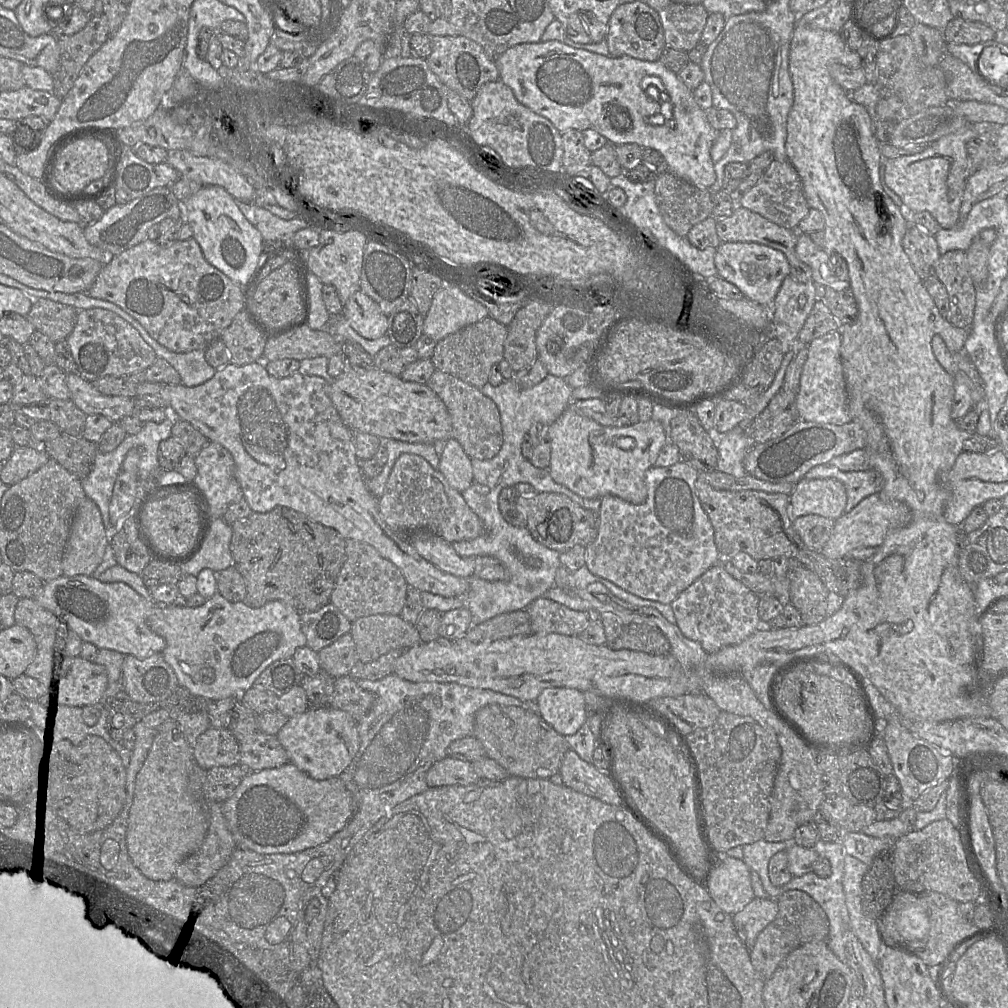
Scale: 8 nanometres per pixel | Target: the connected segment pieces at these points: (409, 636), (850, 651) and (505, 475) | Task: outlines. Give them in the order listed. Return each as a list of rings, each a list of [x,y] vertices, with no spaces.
[[[376,614],[352,622],[350,634],[355,642],[359,664],[368,664],[394,650],[406,650],[420,642],[415,625],[404,621],[400,615]]]
[[[796,25],[789,50],[789,73],[793,84],[793,104],[787,117],[787,138],[785,150],[788,161],[795,168],[802,183],[802,189],[807,204],[812,209],[821,212],[825,220],[823,250],[827,253],[839,254],[847,263],[850,286],[858,303],[858,318],[852,325],[842,326],[840,357],[845,379],[848,408],[853,422],[861,425],[866,434],[864,450],[868,454],[872,470],[878,471],[883,479],[882,488],[878,492],[883,500],[897,500],[906,504],[912,514],[912,521],[905,527],[890,531],[878,551],[869,560],[862,564],[862,584],[849,593],[841,608],[833,615],[826,617],[822,622],[802,626],[800,628],[782,628],[778,630],[757,630],[744,641],[726,646],[719,651],[708,654],[705,662],[705,675],[730,675],[740,674],[755,667],[772,663],[776,667],[784,665],[800,655],[828,652],[857,670],[863,678],[869,679],[879,692],[900,713],[901,716],[917,722],[944,722],[966,718],[990,717],[991,709],[988,704],[988,695],[994,688],[994,679],[977,666],[976,631],[980,634],[977,625],[976,600],[972,588],[962,578],[958,568],[958,553],[960,550],[959,526],[949,524],[944,520],[943,512],[951,498],[948,487],[947,473],[953,467],[959,453],[963,450],[964,440],[971,434],[959,429],[951,417],[951,408],[954,397],[954,377],[947,373],[934,356],[931,340],[934,335],[939,335],[948,350],[952,353],[962,351],[969,335],[970,328],[958,328],[949,323],[942,316],[934,303],[933,298],[924,286],[923,280],[915,272],[907,254],[902,247],[902,238],[908,231],[908,222],[902,216],[899,208],[887,196],[880,185],[880,142],[874,134],[874,117],[864,106],[852,100],[849,93],[843,90],[831,77],[829,67],[832,64],[842,64],[848,68],[856,69],[861,66],[857,51],[851,50],[842,40],[839,32],[822,29],[812,29]]]
[[[548,374],[539,384],[530,389],[521,389],[514,381],[505,380],[499,386],[486,383],[480,391],[490,398],[499,410],[503,444],[498,454],[490,460],[471,459],[473,481],[471,486],[461,493],[466,504],[482,521],[484,533],[477,538],[451,544],[461,557],[491,556],[498,559],[508,571],[509,578],[504,581],[466,578],[470,588],[465,599],[443,597],[429,592],[422,593],[425,609],[437,610],[441,613],[461,607],[469,609],[471,626],[476,626],[502,613],[525,609],[532,601],[542,597],[554,586],[555,573],[562,565],[559,551],[537,542],[526,527],[516,527],[505,521],[498,506],[498,498],[504,488],[527,483],[536,492],[563,494],[582,508],[595,513],[599,513],[601,506],[601,498],[580,497],[565,486],[554,482],[548,468],[536,468],[522,455],[522,441],[531,425],[534,422],[540,422],[550,426],[572,402],[573,389],[565,379]]]

